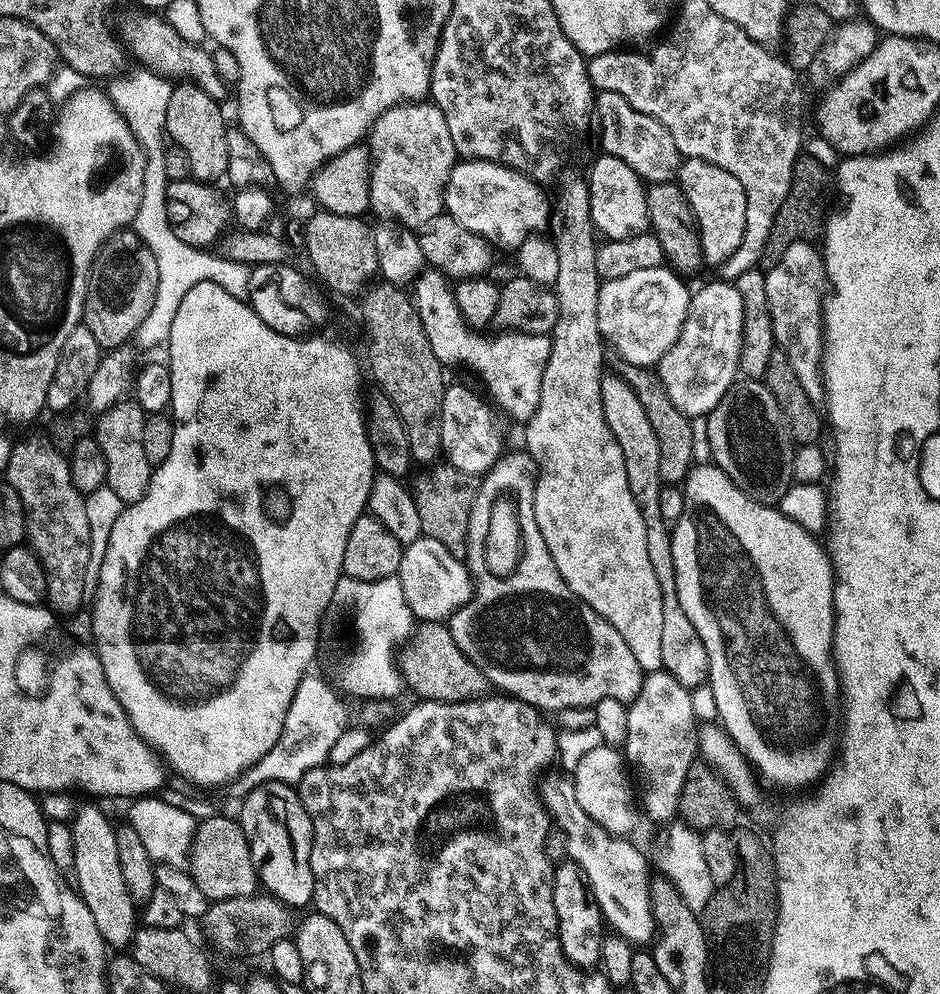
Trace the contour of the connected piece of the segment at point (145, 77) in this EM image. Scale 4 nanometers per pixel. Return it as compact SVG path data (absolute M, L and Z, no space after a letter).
M145 66L135 67L132 69L129 67L111 77L107 81L106 91L112 99L112 104L123 113L128 125L132 127L136 140L139 141L148 158L142 186L142 206L138 206L134 230L140 235L142 242L146 242L146 246L158 262L158 290L155 292L154 304L149 314L136 331L134 344L144 350L150 350L167 343L170 325L174 322L178 306L192 286L217 284L234 298L245 301L250 290L252 268L244 262L227 260L225 256L215 251L190 246L182 242L178 234L174 234L166 214L166 190L169 179L164 161L166 106L170 106L173 85Z

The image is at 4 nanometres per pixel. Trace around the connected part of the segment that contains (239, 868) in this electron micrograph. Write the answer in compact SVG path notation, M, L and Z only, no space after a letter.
M215 814L196 825L196 833L188 851L186 871L198 882L198 890L206 894L209 902L229 900L239 896L255 896L258 892L256 867L250 854L250 842L242 830L239 819Z

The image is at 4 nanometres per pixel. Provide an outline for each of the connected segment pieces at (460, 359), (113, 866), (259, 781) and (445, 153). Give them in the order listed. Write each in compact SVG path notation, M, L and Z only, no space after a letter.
M425 270L416 277L410 292L416 302L418 318L422 318L422 330L426 330L426 338L430 338L430 350L434 350L434 358L438 358L438 362L448 370L465 368L468 372L477 372L484 383L483 391L500 412L508 408L508 404L512 404L512 408L520 408L520 392L524 392L524 384L531 384L536 390L542 382L540 364L536 364L536 360L532 360L532 364L520 364L520 352L550 354L551 335L535 336L506 330L496 334L500 336L484 336L488 334L481 334L462 318L452 290L453 285L444 273Z
M88 804L85 808L83 805L77 809L70 827L74 844L74 862L71 868L71 871L76 874L74 887L86 902L90 915L94 918L94 926L98 926L98 934L102 934L105 945L109 949L127 949L131 945L138 927L138 905L135 900L130 898L130 890L126 890L126 878L122 878L122 865L118 862L118 838L113 821L108 821L108 816L102 809Z
M314 672L304 676L291 700L278 742L254 767L248 768L239 779L233 781L230 790L233 790L238 798L247 796L258 785L264 785L267 781L297 785L312 767L319 767L329 759L332 744L350 724L348 712L343 704L345 701L341 699L335 687L330 682L329 684Z
M409 102L391 108L377 118L370 133L370 148L375 153L372 169L372 186L370 198L371 211L381 216L381 221L395 222L409 230L423 230L434 217L445 211L444 192L448 187L448 179L458 163L454 138L450 138L450 130L446 126L446 118L442 118L442 110L438 110L431 102Z

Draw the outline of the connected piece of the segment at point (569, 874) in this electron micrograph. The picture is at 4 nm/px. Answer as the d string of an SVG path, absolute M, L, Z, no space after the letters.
M567 858L555 865L552 881L554 914L558 914L558 938L562 950L571 964L585 970L595 969L600 962L600 947L606 935L606 921L604 915L600 913L590 882L582 866Z

